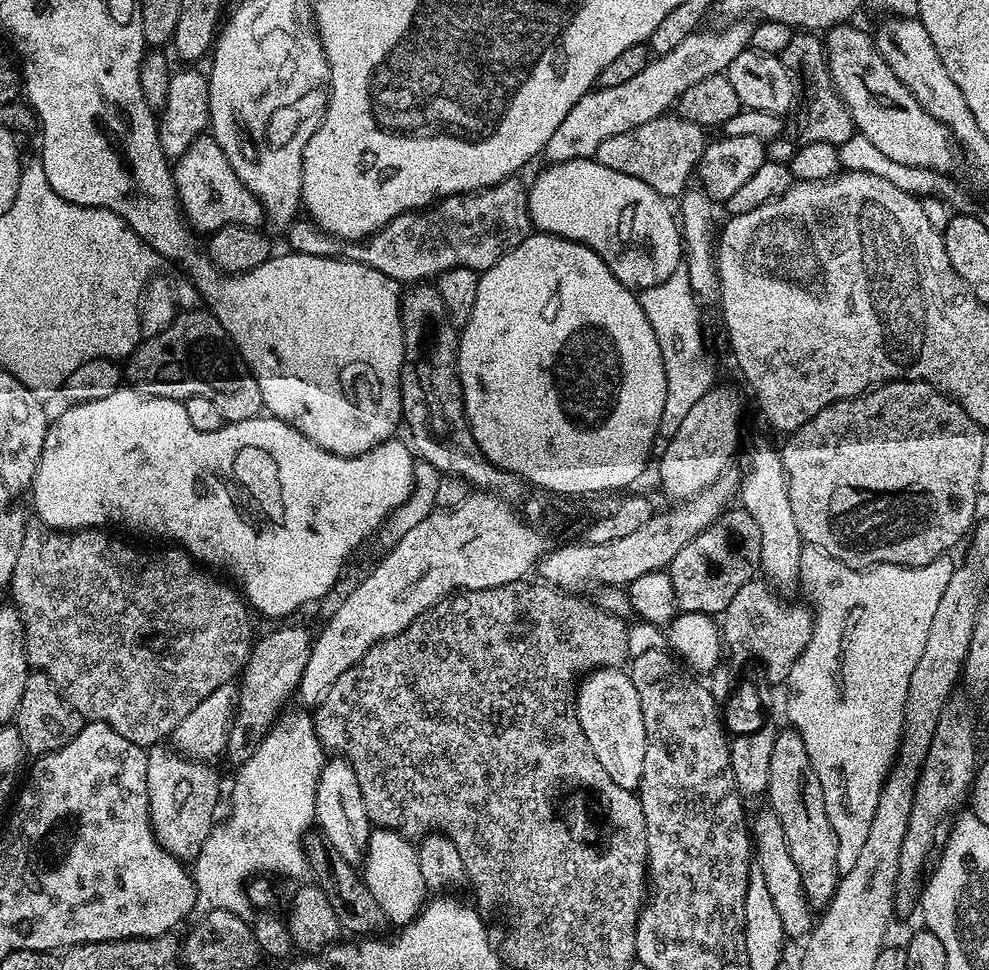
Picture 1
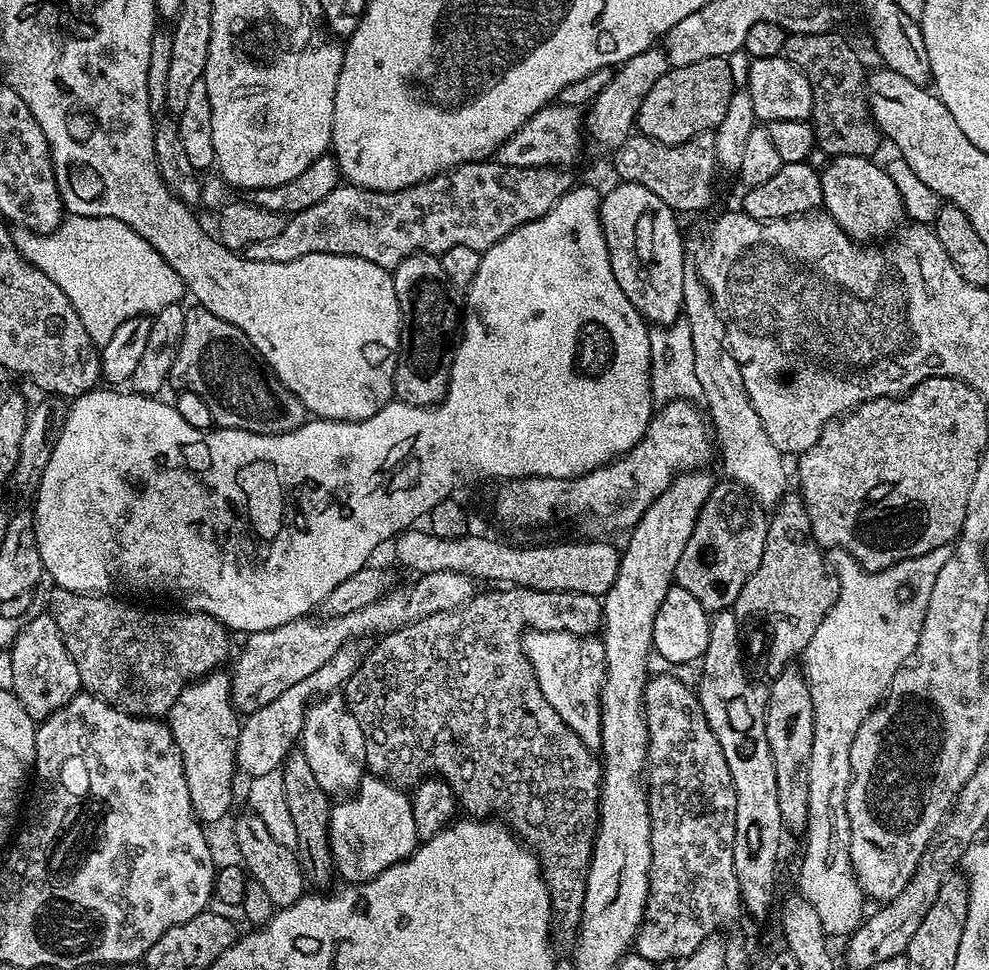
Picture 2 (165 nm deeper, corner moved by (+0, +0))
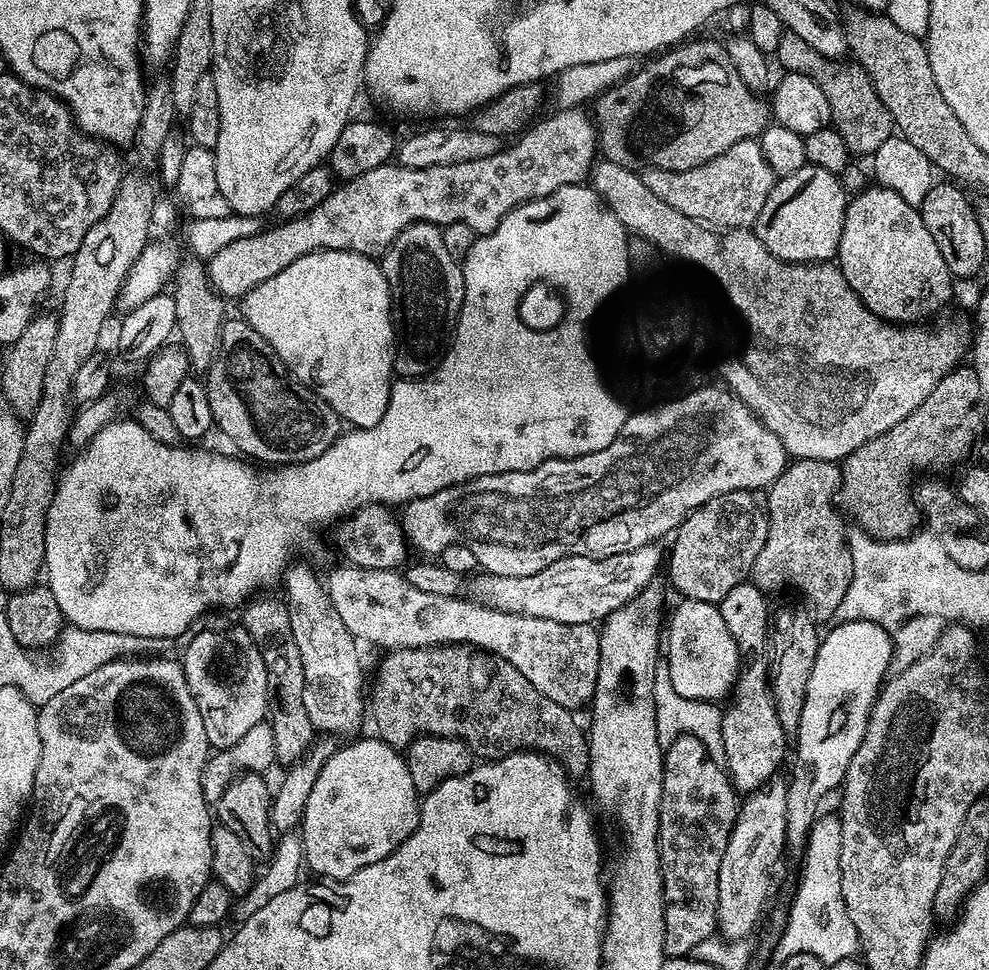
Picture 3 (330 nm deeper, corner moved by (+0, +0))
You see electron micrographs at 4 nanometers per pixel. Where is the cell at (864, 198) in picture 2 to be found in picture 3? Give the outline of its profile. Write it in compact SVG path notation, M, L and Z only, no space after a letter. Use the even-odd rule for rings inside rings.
M873 186L865 192L853 195L848 201L846 218L842 226L842 238L836 251L836 260L840 273L846 282L858 294L858 298L874 315L882 320L901 326L912 326L924 322L931 312L940 312L952 300L952 271L942 259L934 237L926 230L926 222L922 222L920 209L895 193L894 190L881 186Z

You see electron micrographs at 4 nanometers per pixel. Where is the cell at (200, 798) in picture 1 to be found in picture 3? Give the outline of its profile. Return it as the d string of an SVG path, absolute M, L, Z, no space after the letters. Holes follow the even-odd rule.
M242 626L221 632L200 632L184 648L182 665L190 694L197 703L206 738L213 749L234 746L246 730L265 721L268 711L266 666L262 654Z

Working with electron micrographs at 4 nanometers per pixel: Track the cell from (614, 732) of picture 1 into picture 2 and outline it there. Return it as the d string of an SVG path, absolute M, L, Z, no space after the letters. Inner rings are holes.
M529 630L522 637L522 647L532 664L546 702L558 710L558 718L582 738L587 748L599 749L602 742L600 691L606 674L606 650L603 639L595 635L579 636L569 632Z

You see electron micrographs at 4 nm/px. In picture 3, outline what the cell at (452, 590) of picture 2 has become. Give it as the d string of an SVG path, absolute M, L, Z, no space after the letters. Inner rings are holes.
M655 543L638 546L634 550L626 550L622 554L613 556L567 556L550 566L546 570L538 570L538 574L525 576L503 576L493 572L477 571L471 577L471 599L486 608L502 610L506 614L522 614L534 618L546 618L550 622L563 624L592 624L603 622L608 615L630 602L649 584L657 579L656 571L662 568L662 552L656 549Z

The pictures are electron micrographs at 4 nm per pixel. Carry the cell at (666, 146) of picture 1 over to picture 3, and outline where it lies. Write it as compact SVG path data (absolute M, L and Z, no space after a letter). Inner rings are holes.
M756 138L734 142L734 146L730 146L730 150L718 154L718 158L714 158L702 166L694 166L694 170L679 172L678 170L662 170L651 167L643 169L642 178L646 182L646 190L651 190L654 198L662 198L662 202L666 202L666 206L674 206L674 210L686 214L686 218L696 220L713 230L751 229L755 225L758 214L762 214L762 206L766 206L766 198L778 179L772 172L770 162L766 162L760 141Z

